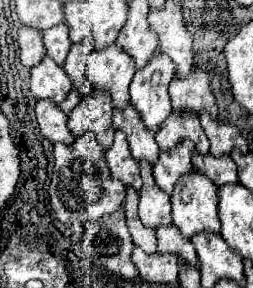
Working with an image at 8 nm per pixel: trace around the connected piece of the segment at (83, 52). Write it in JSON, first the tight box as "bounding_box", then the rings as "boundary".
{"bounding_box":[63,36,95,98],"boundary":[[[92,36],[84,38],[79,44],[71,46],[71,52],[63,64],[67,76],[71,78],[73,86],[79,90],[81,98],[91,96],[93,88],[91,88],[91,80],[87,80],[86,63],[88,57],[95,49],[95,41]]]}

